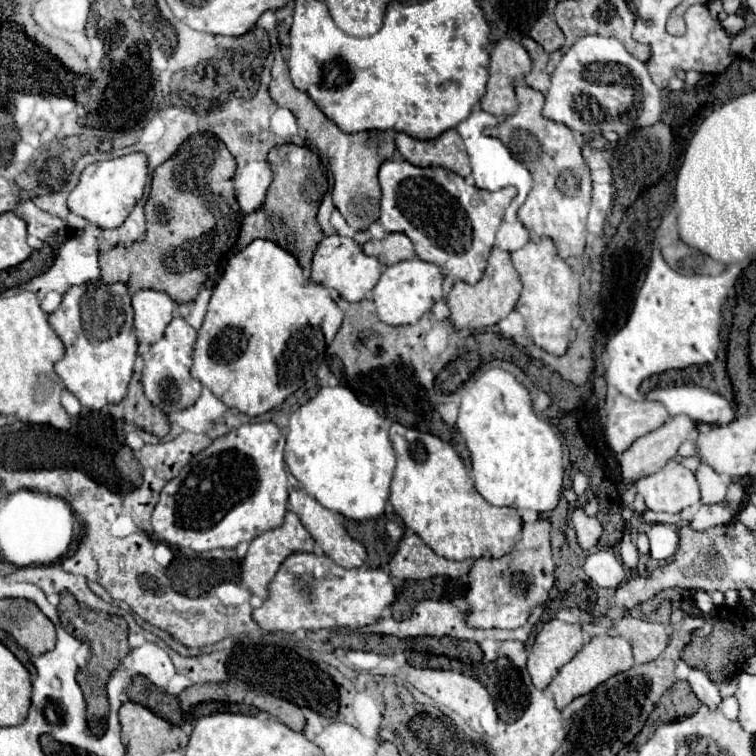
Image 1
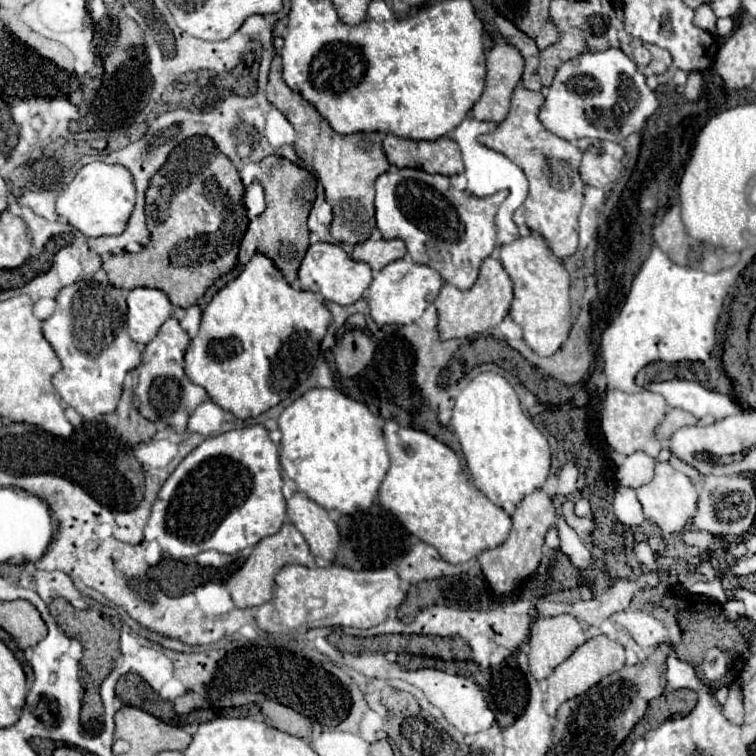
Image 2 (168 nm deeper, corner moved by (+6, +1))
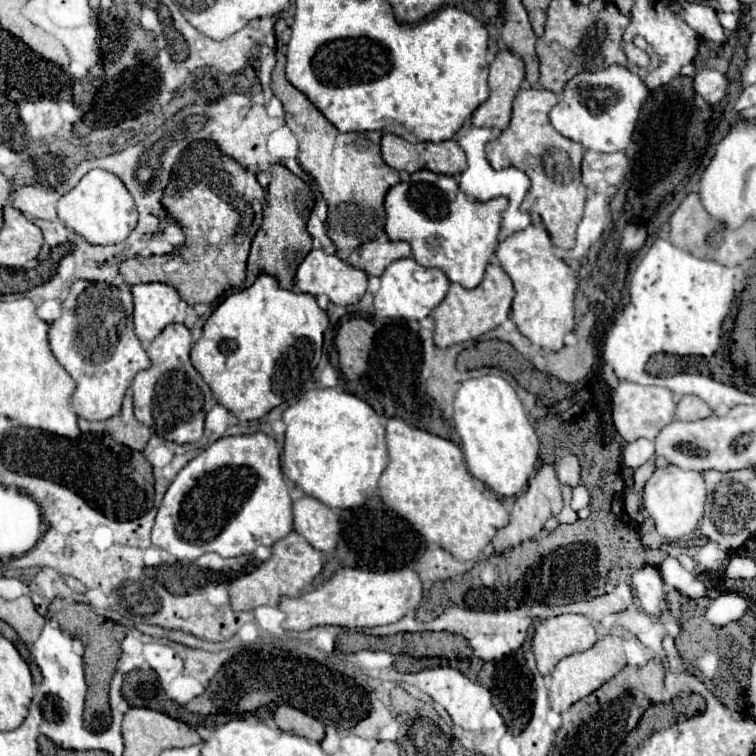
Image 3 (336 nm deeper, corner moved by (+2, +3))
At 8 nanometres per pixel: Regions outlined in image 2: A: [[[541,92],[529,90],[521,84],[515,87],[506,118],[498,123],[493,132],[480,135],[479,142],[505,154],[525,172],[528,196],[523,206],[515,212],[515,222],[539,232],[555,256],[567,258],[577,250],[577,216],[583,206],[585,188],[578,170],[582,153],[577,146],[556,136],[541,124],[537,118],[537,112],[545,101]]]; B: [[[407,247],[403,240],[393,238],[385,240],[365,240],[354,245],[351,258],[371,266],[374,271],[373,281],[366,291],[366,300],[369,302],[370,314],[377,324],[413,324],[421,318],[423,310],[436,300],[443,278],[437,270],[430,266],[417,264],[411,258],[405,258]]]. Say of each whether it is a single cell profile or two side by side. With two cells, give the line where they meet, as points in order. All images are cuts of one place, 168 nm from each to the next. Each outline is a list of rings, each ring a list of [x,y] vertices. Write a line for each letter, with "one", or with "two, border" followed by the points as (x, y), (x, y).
A: one
B: two, border (404, 258), (394, 259), (374, 273)

